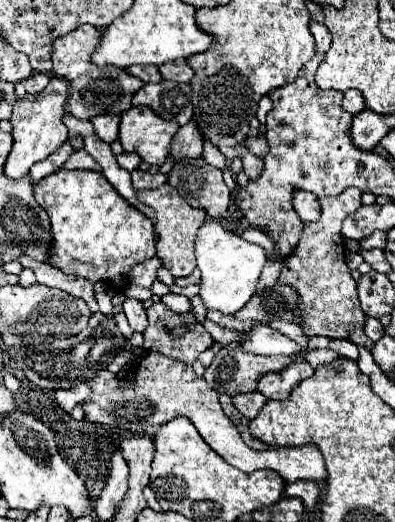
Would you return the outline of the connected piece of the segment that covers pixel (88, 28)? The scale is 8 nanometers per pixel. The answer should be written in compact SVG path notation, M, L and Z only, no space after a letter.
M83 24L77 30L59 36L53 42L53 52L51 52L51 60L53 60L53 72L57 76L63 76L65 80L69 80L71 90L69 90L69 112L79 118L79 120L91 120L93 116L99 114L107 114L107 112L125 112L131 108L131 98L133 94L143 86L143 82L139 82L139 78L129 76L125 70L115 68L115 66L105 66L99 68L95 66L89 56L95 50L95 46L99 44L99 36L101 32L91 26L91 24Z

